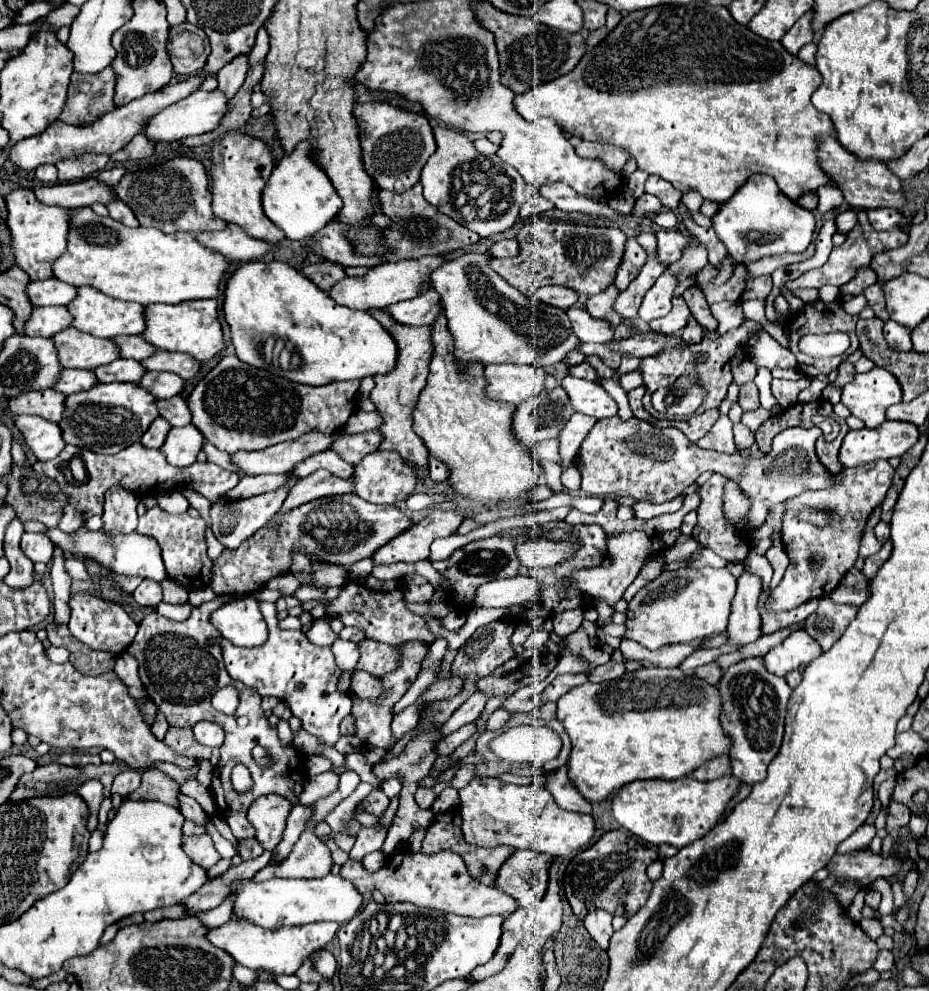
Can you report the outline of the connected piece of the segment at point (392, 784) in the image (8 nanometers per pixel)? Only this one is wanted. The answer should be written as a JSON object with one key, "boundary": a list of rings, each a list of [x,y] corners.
{"boundary":[[[398,774],[398,776],[392,776],[392,778],[388,778],[386,782],[382,782],[382,790],[384,790],[384,794],[392,800],[394,796],[398,796],[398,792],[402,790],[402,776]]]}

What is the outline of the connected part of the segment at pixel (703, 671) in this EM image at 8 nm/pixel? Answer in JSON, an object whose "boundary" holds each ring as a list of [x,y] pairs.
{"boundary":[[[704,664],[704,666],[698,666],[694,670],[694,676],[698,676],[700,680],[706,680],[708,684],[718,684],[720,676],[722,676],[722,670],[716,666],[716,664]]]}

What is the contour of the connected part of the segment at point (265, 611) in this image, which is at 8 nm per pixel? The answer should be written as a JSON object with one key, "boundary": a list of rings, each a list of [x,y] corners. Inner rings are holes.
{"boundary":[[[258,602],[258,604],[264,620],[268,622],[270,630],[268,642],[260,648],[240,648],[220,638],[226,670],[234,680],[256,688],[260,696],[274,696],[286,702],[292,714],[302,720],[302,728],[318,736],[322,742],[326,742],[326,750],[322,752],[322,756],[330,758],[334,768],[340,768],[344,756],[332,750],[332,744],[340,738],[338,726],[342,718],[352,712],[352,694],[338,690],[338,680],[342,676],[342,670],[334,660],[332,648],[312,644],[300,630],[276,628],[274,626],[276,606],[270,602]]]}

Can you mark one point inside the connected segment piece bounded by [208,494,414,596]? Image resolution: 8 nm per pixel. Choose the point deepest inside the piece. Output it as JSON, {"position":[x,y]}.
{"position":[345,529]}

